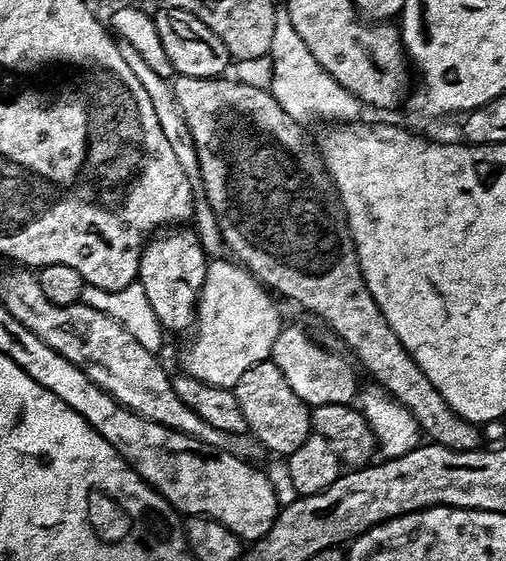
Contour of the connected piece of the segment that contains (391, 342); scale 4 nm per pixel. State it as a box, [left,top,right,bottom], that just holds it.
[173,75,483,452]

